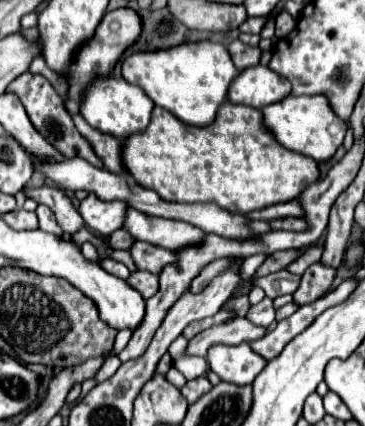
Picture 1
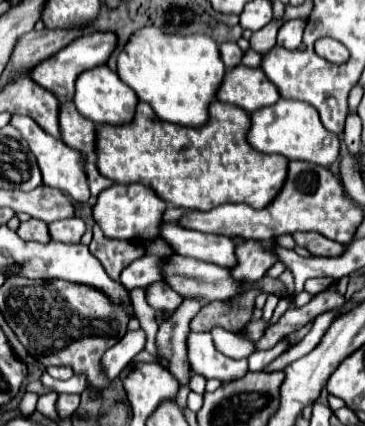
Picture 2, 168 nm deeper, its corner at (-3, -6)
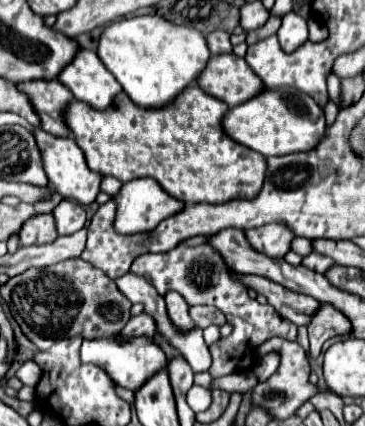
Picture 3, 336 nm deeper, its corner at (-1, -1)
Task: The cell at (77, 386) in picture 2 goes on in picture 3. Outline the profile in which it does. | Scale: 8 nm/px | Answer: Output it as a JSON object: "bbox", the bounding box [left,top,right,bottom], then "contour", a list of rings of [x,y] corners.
{"bbox":[81,337,167,391],"contour":[[[109,337],[109,339],[85,339],[81,345],[81,363],[93,363],[101,367],[117,385],[137,391],[149,377],[157,375],[165,365],[167,357],[161,351],[159,343],[147,337],[137,337],[137,339],[121,339],[121,337]]]}

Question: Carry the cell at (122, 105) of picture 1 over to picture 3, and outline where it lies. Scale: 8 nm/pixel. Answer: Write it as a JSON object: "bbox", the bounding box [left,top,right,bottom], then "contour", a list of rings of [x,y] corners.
{"bbox":[59,49,123,111],"contour":[[[79,49],[73,63],[61,71],[59,81],[71,89],[77,101],[99,111],[109,109],[123,91],[121,85],[117,85],[117,79],[103,67],[97,53],[89,49]]]}

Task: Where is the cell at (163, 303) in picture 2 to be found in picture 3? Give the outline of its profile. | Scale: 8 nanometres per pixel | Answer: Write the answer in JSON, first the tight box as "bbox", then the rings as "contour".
{"bbox":[165,291,195,329],"contour":[[[169,291],[167,295],[165,295],[165,303],[167,303],[167,313],[169,313],[169,317],[171,317],[171,321],[179,327],[179,329],[191,329],[191,327],[195,327],[195,323],[189,319],[189,305],[187,305],[187,301],[179,295],[179,293],[173,293],[173,291]]]}

